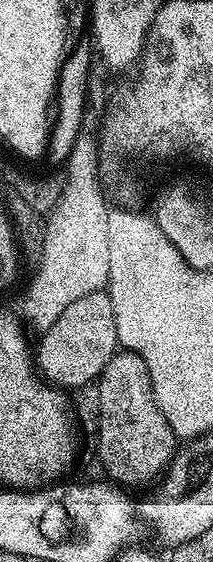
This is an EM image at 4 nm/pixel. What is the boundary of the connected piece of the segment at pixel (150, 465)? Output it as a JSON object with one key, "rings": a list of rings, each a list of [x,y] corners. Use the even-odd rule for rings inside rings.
{"rings":[[[119,349],[104,364],[98,386],[98,462],[111,483],[123,488],[157,483],[176,453],[176,437],[153,395],[148,367],[136,351]]]}

